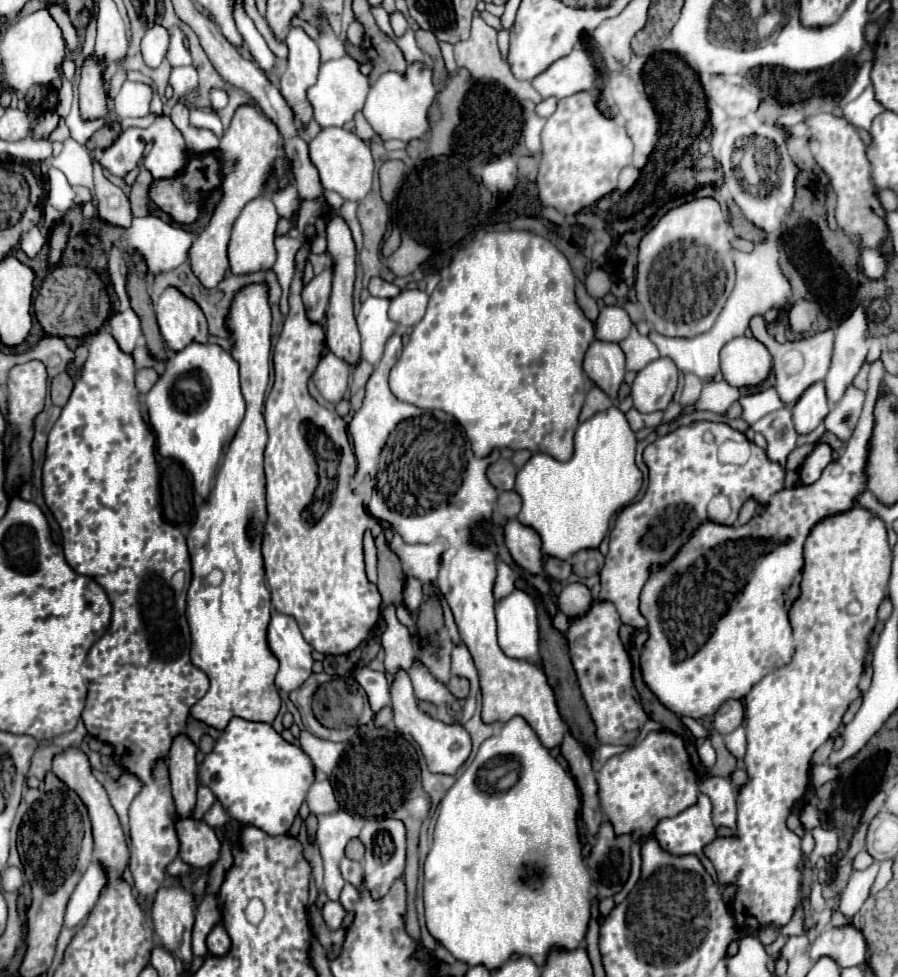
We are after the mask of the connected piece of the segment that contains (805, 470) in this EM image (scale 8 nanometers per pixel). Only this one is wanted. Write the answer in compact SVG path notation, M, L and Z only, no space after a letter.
M819 443L811 455L803 461L801 469L799 469L799 477L801 477L801 485L809 485L809 483L815 483L817 477L821 475L821 471L829 465L831 461L831 447L825 445L825 443Z

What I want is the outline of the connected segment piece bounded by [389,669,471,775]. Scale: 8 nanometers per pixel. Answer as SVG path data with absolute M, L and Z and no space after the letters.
M399 669L395 673L393 683L391 683L389 689L391 689L391 707L393 707L393 723L395 723L395 727L401 733L411 733L411 737L421 747L421 753L427 759L427 767L429 767L431 773L455 775L457 769L463 765L463 761L467 761L467 757L471 753L471 737L469 737L469 733L461 725L445 725L445 723L429 717L427 713L423 713L415 703L413 685L409 681L407 671Z

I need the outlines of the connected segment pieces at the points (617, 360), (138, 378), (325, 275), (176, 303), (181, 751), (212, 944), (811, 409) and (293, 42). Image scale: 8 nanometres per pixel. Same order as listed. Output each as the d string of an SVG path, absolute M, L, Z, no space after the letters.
M595 339L585 353L583 369L589 379L593 379L611 399L615 399L625 375L625 353L617 343Z
M139 369L135 375L135 389L139 395L145 395L153 383L157 381L157 371L155 369Z
M325 269L303 287L303 305L307 311L307 319L313 323L323 323L325 319L325 309L331 295L331 277L331 269Z
M167 287L161 293L161 297L155 301L155 313L159 315L165 345L171 351L179 351L191 341L209 341L207 319L201 307L177 287Z
M187 733L175 737L167 763L179 819L191 819L197 801L197 745Z
M221 923L207 935L207 949L211 955L227 955L227 949L231 949L231 939Z
M815 383L791 407L795 431L799 435L811 433L827 417L827 413L829 413L829 403L827 403L827 397L825 397L825 385Z
M301 27L289 29L285 45L289 55L281 71L279 85L283 97L295 113L295 121L305 125L309 119L313 119L313 109L305 97L305 91L317 81L319 75L319 47Z

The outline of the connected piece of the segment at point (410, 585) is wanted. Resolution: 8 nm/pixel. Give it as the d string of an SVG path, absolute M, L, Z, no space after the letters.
M409 577L407 583L405 583L405 591L403 591L403 597L405 597L405 605L407 609L411 611L417 611L421 607L421 603L425 601L425 593L423 593L423 587L417 579Z

